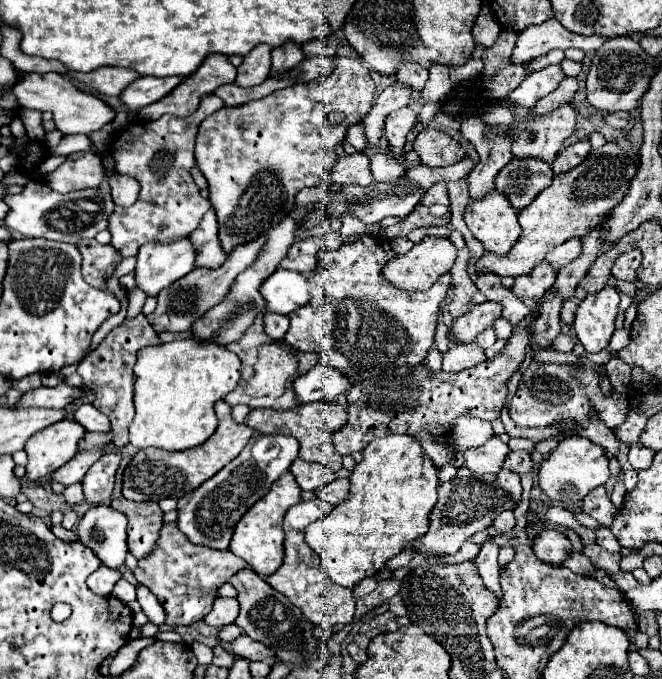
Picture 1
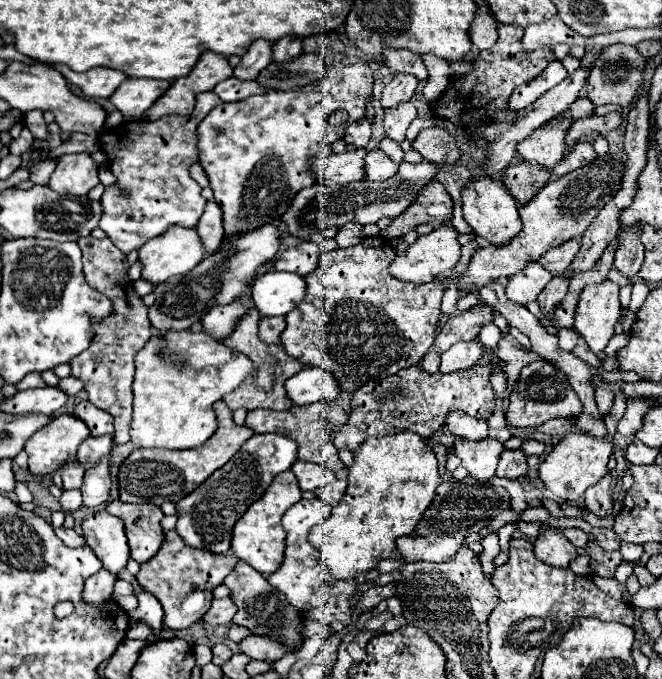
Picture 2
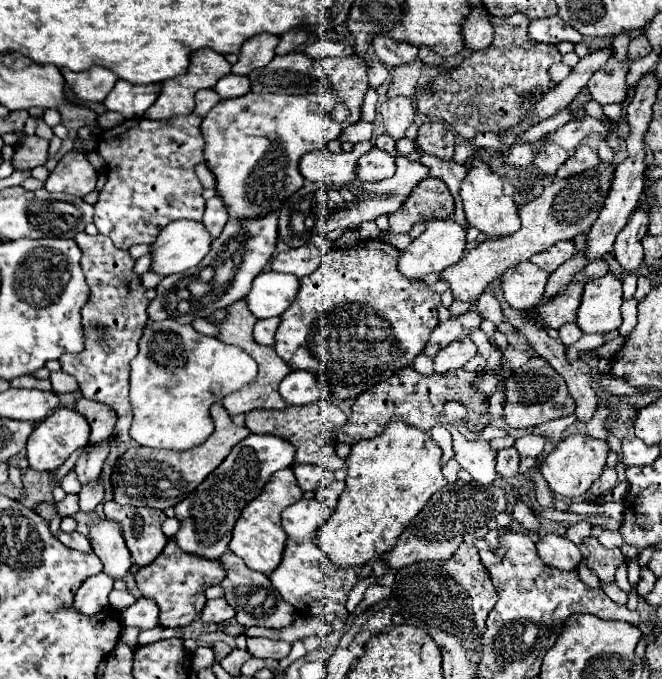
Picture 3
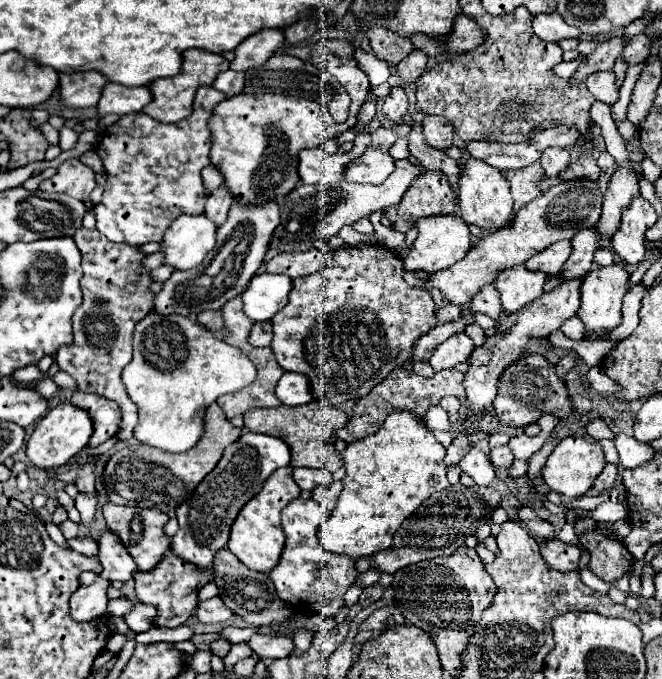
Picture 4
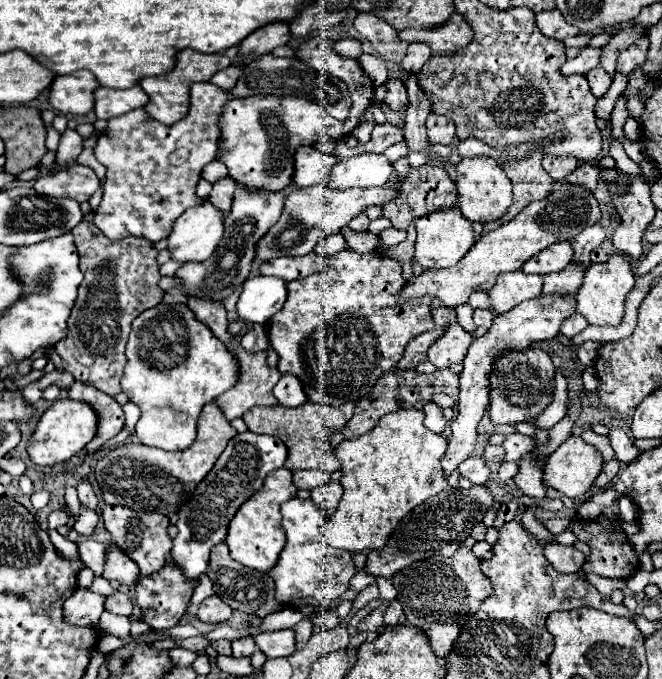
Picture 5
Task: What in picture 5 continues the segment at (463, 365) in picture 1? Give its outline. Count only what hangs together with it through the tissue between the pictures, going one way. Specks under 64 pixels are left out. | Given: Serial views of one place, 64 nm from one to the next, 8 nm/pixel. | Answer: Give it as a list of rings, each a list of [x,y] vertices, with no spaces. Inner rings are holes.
[[[450,324],[444,330],[444,336],[428,348],[428,360],[436,368],[448,368],[450,364],[464,360],[470,342],[472,336],[460,324]]]

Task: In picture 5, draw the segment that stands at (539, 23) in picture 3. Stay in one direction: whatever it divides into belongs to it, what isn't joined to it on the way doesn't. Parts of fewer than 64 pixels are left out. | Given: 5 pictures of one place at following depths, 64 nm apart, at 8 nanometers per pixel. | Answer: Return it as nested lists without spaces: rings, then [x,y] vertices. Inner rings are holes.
[[[556,8],[536,14],[536,24],[538,24],[542,34],[546,34],[548,38],[554,38],[554,40],[566,40],[566,38],[578,34],[578,28],[568,24],[564,20],[562,12],[556,10]]]

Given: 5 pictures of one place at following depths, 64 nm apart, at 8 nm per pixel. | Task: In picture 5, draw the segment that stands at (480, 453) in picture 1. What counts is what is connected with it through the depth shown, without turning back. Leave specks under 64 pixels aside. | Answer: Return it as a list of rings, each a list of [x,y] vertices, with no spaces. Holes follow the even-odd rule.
[[[470,456],[458,466],[460,476],[468,478],[472,484],[484,484],[490,478],[490,468],[480,456]]]

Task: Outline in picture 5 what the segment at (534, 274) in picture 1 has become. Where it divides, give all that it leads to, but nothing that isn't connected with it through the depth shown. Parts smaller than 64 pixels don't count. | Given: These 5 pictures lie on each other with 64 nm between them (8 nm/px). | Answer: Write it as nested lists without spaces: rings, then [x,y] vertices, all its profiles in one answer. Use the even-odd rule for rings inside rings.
[[[520,270],[500,274],[496,286],[488,292],[490,304],[496,314],[504,314],[524,300],[538,298],[542,294],[542,276],[524,274]]]

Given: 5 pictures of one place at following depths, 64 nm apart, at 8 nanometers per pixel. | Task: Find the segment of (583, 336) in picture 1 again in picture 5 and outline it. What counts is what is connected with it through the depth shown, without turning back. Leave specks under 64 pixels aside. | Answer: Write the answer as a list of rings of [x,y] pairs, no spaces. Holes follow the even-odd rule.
[[[612,254],[606,262],[592,264],[584,276],[584,282],[576,294],[576,304],[578,312],[586,316],[590,324],[596,326],[618,326],[624,318],[624,302],[630,290],[634,288],[634,272],[626,256]]]

